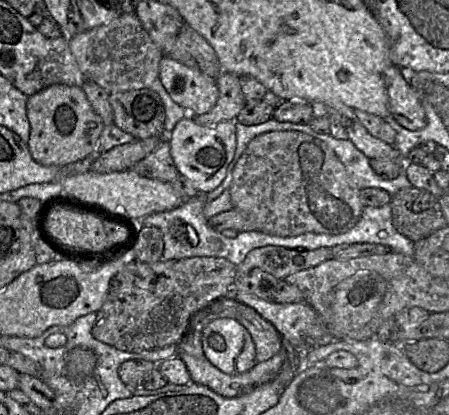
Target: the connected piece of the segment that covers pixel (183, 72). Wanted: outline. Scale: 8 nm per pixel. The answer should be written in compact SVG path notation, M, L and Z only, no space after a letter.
M166 55L159 63L159 79L172 100L195 115L207 113L217 103L216 79Z

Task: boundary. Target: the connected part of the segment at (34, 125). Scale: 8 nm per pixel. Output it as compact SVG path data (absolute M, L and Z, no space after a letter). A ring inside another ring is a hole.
M53 84L28 97L26 115L30 124L27 147L35 162L43 166L63 167L95 153L104 128L83 89Z

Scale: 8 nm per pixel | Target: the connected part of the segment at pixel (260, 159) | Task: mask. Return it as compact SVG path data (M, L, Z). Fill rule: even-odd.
M271 131L258 135L249 142L233 170L233 179L229 187L233 208L245 219L245 231L259 231L269 235L293 237L304 233L337 235L351 230L361 219L364 204L360 199L360 190L349 178L344 165L327 144L299 131Z

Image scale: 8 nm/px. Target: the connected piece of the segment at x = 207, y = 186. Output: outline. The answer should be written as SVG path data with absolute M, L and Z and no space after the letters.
M184 117L175 125L171 133L168 133L171 156L177 170L191 181L198 192L211 192L225 179L228 165L236 149L236 123L237 120L228 120L221 121L214 126L204 126L196 123L192 117Z

